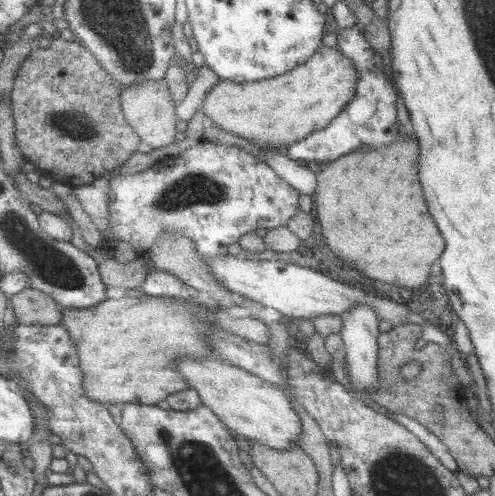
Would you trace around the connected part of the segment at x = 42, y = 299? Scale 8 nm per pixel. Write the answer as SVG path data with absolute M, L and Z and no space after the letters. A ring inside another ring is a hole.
M34 288L12 296L10 301L22 325L60 325L64 321L65 308L60 309L60 302Z

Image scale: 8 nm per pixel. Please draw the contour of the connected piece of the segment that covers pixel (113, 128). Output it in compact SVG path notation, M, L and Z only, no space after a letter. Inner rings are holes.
M56 36L50 48L35 47L19 72L12 95L17 145L38 166L39 172L58 182L90 184L104 171L122 166L138 150L142 141L124 116L121 87L91 50L84 47L82 40L70 41Z

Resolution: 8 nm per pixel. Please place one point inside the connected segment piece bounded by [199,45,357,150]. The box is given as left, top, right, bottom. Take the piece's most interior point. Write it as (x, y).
(272, 113)

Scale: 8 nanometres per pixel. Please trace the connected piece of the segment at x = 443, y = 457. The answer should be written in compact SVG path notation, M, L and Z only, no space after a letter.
M389 411L387 414L388 417L392 416L398 424L405 426L413 435L416 435L430 449L430 452L436 456L438 460L442 461L442 464L444 464L448 470L455 472L455 470L459 468L456 460L452 458L448 447L423 424L404 414L390 413Z

